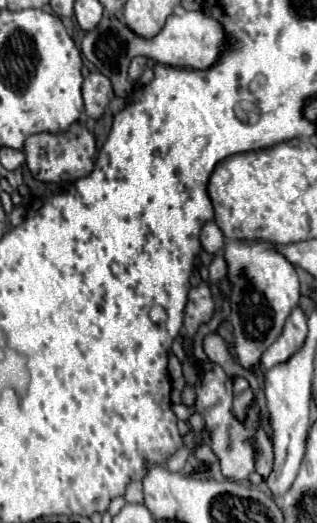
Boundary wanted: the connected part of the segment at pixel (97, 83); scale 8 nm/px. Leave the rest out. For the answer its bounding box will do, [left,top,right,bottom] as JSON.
[82,72,112,118]

